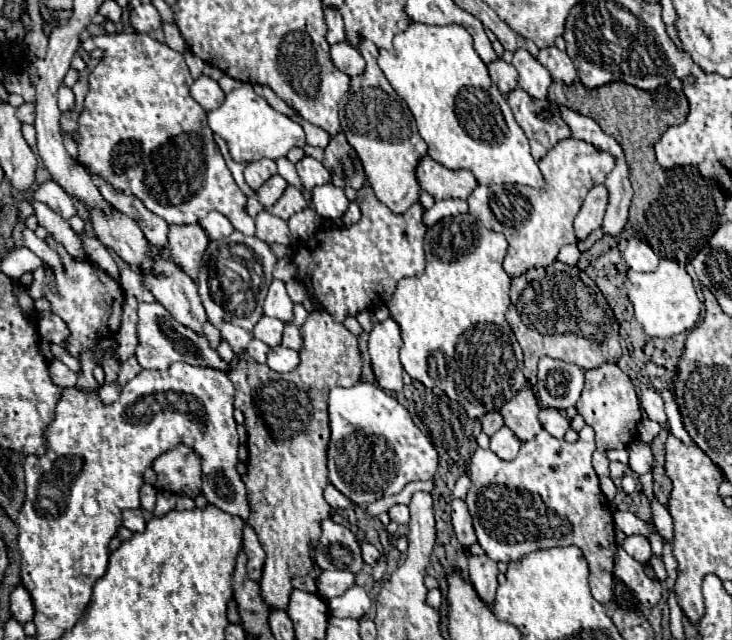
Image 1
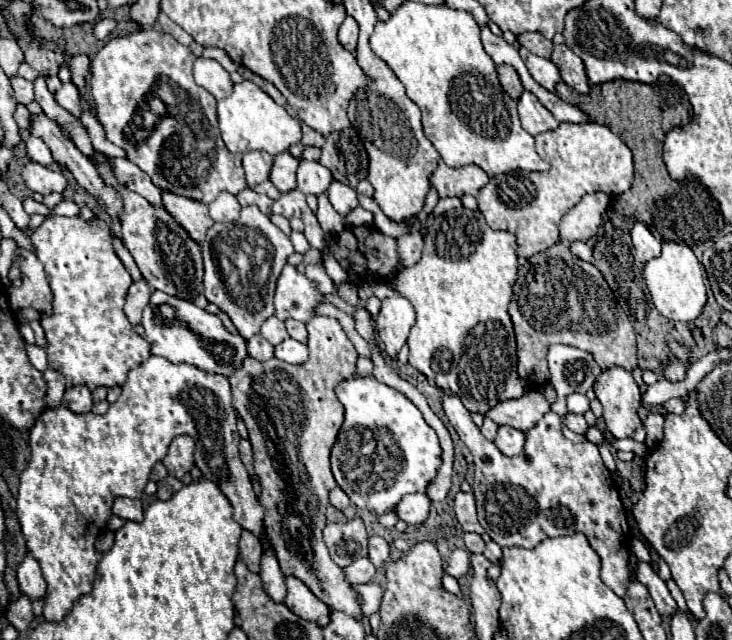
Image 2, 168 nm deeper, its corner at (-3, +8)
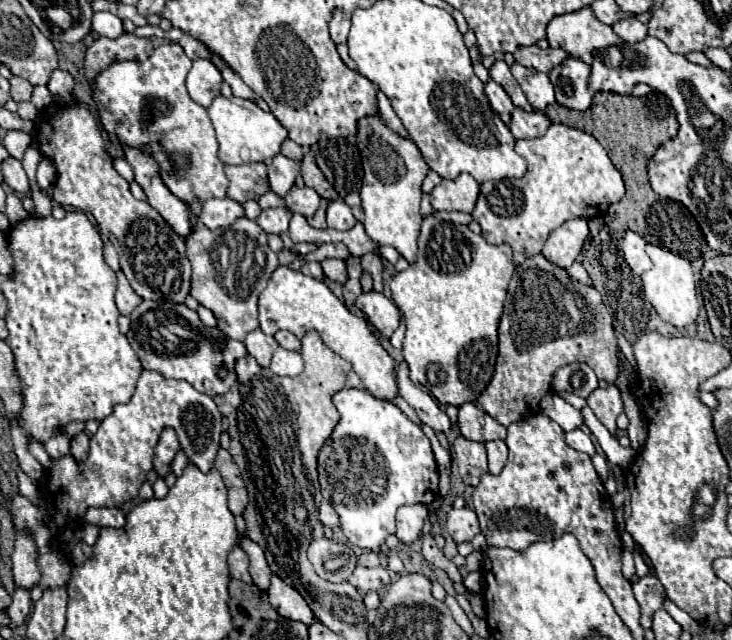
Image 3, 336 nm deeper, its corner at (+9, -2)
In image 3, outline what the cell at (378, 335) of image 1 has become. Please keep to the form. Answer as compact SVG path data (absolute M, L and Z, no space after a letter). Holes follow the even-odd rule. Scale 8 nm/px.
M370 290L356 298L356 306L368 316L368 320L380 330L384 338L390 338L398 328L400 312L392 300L388 300L382 292Z

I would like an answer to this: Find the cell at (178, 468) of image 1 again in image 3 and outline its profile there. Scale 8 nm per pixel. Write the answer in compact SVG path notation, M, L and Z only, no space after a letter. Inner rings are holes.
M164 428L156 446L156 456L154 456L154 470L158 472L160 478L164 478L170 472L170 462L174 460L176 452L180 450L176 432L172 428Z

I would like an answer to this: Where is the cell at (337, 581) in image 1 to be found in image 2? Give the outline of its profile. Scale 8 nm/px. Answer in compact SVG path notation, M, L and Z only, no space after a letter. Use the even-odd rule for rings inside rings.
M358 558L356 562L352 562L350 566L342 568L344 578L348 580L348 584L366 584L376 576L376 568L368 558Z

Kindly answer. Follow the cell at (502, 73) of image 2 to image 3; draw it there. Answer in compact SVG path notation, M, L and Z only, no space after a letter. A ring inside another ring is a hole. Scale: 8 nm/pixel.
M490 80L486 86L484 86L484 94L488 98L488 104L490 108L500 116L500 120L504 124L510 122L510 114L514 110L514 104L510 100L510 96L504 92L504 88L500 84L496 84L494 80Z

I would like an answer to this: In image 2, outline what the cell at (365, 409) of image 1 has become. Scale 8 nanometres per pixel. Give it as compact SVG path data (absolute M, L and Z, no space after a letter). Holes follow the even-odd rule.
M354 376L336 386L336 396L344 406L344 424L332 448L332 474L348 498L362 510L376 514L394 510L402 496L410 492L424 492L440 466L440 440L436 432L424 422L422 412L398 390L378 382L374 376Z

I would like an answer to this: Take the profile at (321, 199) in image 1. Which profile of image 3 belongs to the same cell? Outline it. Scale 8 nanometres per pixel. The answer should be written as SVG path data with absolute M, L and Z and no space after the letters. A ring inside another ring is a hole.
M344 200L330 202L326 216L328 216L328 228L334 228L334 230L350 230L356 224L356 218L352 216L350 206Z

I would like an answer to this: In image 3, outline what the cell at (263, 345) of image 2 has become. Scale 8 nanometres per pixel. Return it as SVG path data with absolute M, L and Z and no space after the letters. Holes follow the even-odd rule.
M246 356L244 360L238 360L236 362L236 374L238 374L238 380L242 384L246 384L248 380L252 380L262 368L256 364L256 360L252 360L252 356Z

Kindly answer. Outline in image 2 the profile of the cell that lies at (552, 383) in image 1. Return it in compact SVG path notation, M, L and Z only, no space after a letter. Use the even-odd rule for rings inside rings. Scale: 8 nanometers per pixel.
M552 344L548 350L548 368L550 382L554 384L558 398L566 398L568 394L584 394L600 374L600 366L594 358L578 348Z

